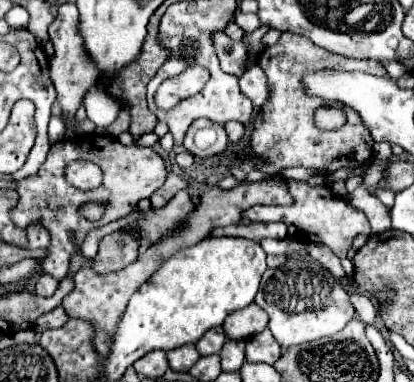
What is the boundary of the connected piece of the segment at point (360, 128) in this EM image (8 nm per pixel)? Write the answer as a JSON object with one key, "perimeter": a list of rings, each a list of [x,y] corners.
{"perimeter":[[[283,32],[275,46],[263,50],[259,58],[259,66],[269,78],[271,98],[261,108],[261,114],[255,122],[255,130],[251,136],[251,148],[249,148],[251,154],[261,156],[267,164],[253,166],[253,168],[259,168],[269,174],[277,174],[281,168],[291,168],[291,166],[303,166],[317,172],[333,172],[340,168],[362,167],[361,164],[372,156],[375,142],[369,134],[369,128],[363,124],[363,120],[355,110],[349,110],[347,124],[338,130],[319,130],[313,124],[313,114],[321,106],[321,98],[317,100],[315,96],[309,98],[309,94],[305,94],[303,76],[309,72],[317,72],[321,68],[323,70],[341,68],[347,72],[361,70],[375,76],[387,76],[385,68],[379,62],[351,60],[341,54],[333,54],[315,46],[313,42],[309,42],[309,38],[301,34]]]}

